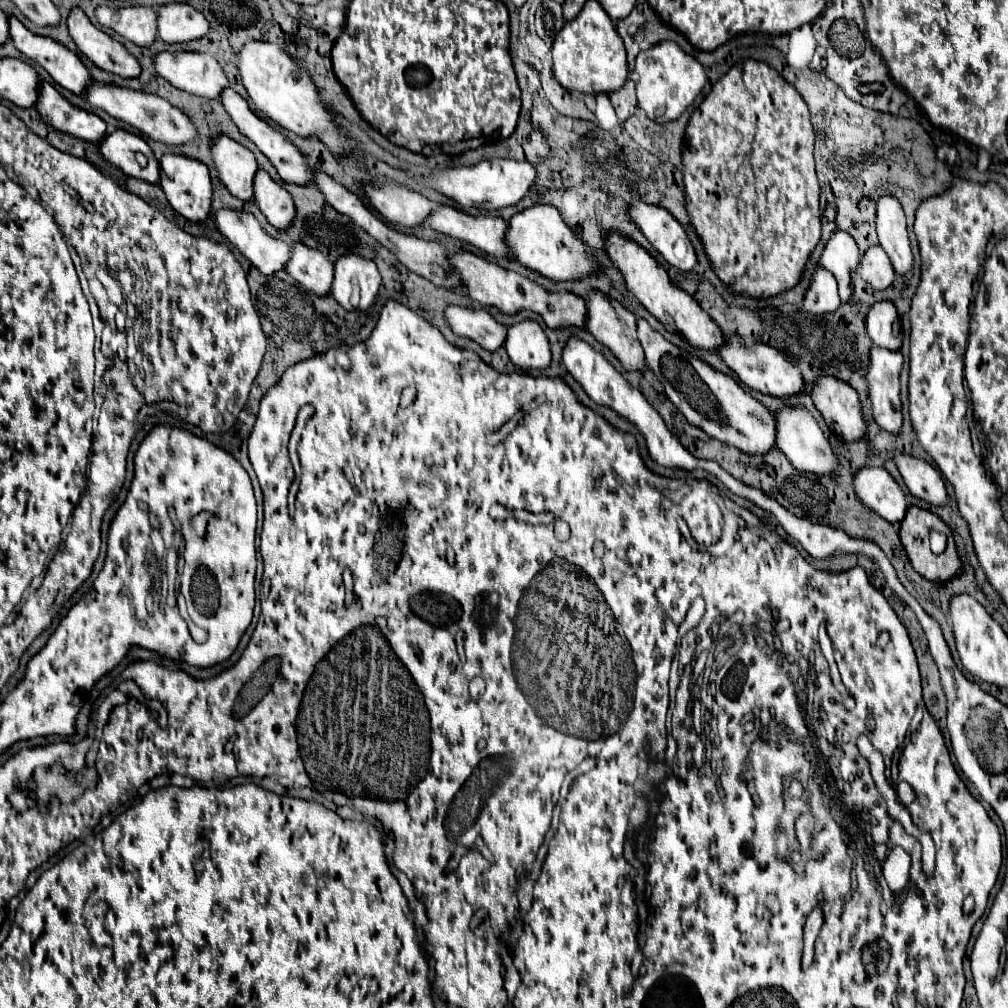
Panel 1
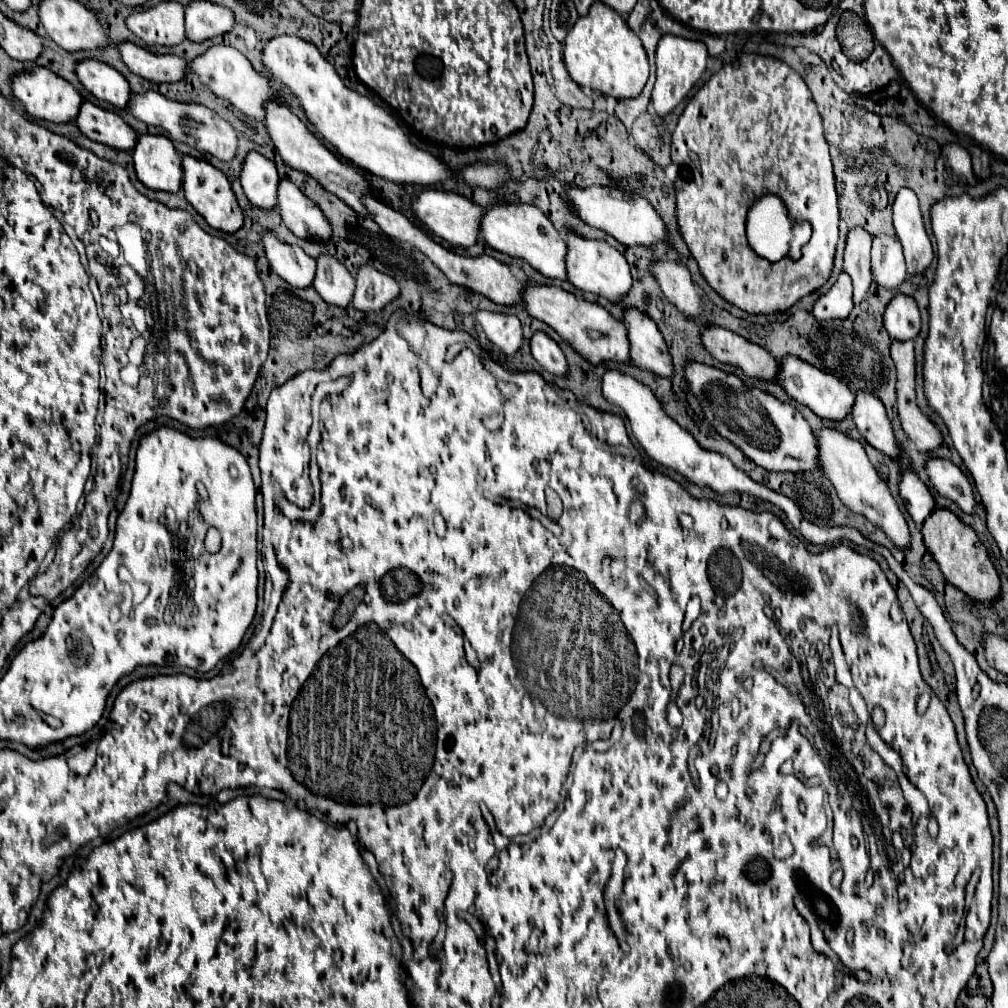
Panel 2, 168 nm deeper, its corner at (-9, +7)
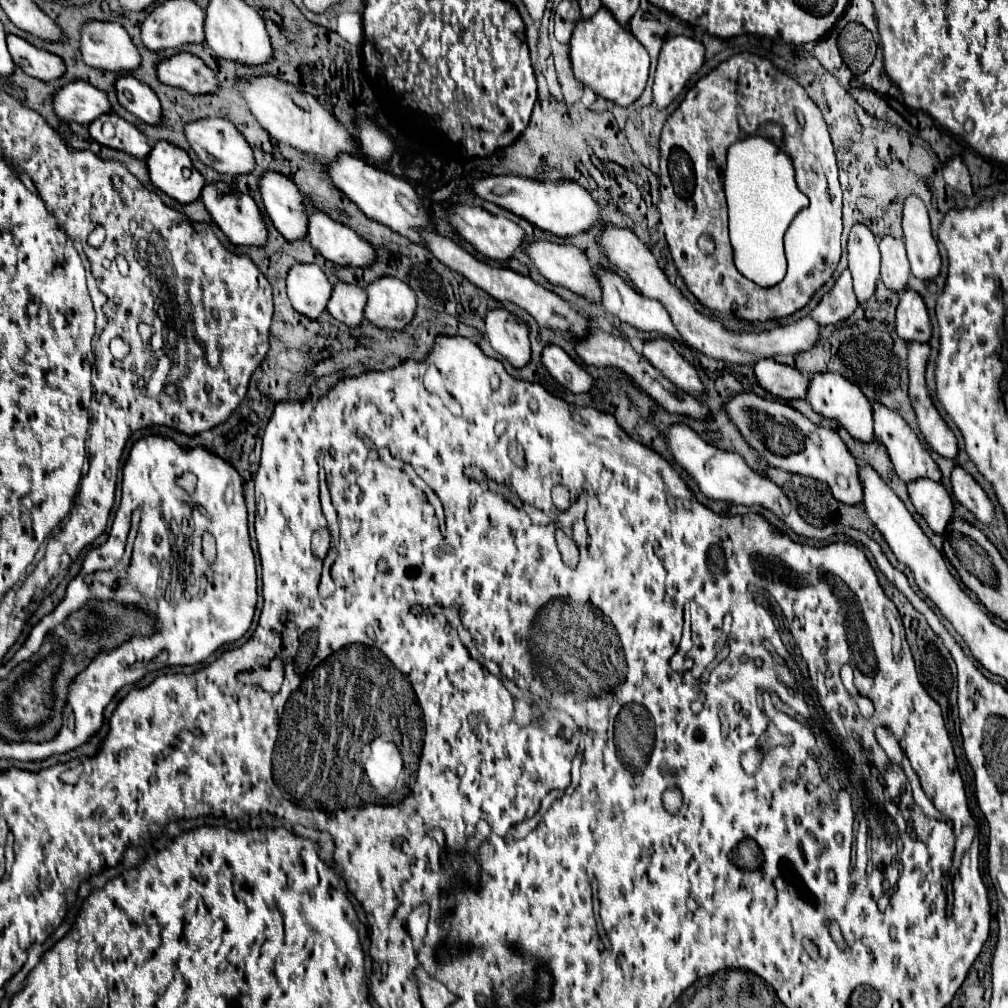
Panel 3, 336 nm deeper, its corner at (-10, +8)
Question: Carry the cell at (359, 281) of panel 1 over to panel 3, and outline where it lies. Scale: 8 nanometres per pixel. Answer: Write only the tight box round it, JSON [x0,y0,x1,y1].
[365,278,417,330]

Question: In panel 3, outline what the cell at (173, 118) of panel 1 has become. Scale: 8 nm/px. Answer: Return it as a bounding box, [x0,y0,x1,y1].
[185,118,255,176]

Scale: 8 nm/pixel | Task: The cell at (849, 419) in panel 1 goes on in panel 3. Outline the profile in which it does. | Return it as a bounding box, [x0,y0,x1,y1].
[873,404,941,482]

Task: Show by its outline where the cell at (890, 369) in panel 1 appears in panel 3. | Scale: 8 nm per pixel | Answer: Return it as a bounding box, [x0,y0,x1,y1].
[909,342,959,458]

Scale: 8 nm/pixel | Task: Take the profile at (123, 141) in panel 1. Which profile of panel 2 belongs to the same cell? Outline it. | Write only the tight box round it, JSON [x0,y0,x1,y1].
[132,135,182,193]

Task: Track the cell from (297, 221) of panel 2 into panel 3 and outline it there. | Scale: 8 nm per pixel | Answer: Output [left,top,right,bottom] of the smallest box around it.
[307,202,377,266]

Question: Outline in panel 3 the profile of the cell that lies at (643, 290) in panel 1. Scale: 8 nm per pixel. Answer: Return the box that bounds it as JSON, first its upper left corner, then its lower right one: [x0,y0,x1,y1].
[755,358,809,400]

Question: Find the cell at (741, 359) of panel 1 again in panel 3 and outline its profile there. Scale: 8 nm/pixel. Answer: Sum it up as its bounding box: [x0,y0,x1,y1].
[807,372,875,442]

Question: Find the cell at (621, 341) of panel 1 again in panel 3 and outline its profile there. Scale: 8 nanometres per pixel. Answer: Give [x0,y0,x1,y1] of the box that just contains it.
[643,338,705,394]

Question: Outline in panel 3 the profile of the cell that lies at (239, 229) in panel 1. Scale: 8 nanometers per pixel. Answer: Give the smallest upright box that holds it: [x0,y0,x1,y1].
[287,264,333,320]

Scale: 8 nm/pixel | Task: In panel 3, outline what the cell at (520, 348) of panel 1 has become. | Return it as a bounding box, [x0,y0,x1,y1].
[543,346,593,394]

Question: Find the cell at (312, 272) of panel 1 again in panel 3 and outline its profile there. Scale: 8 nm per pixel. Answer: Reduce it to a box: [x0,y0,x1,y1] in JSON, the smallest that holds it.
[327,284,367,328]

